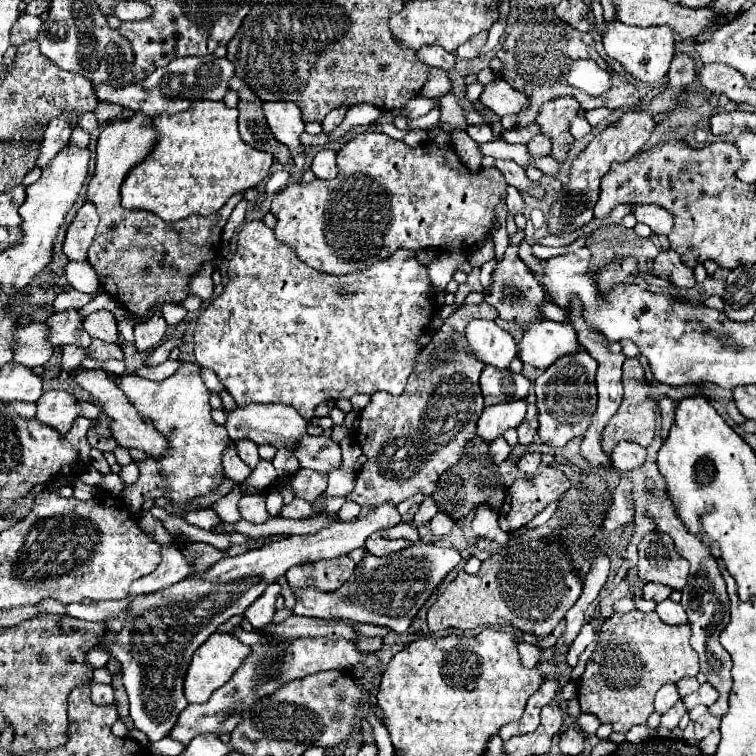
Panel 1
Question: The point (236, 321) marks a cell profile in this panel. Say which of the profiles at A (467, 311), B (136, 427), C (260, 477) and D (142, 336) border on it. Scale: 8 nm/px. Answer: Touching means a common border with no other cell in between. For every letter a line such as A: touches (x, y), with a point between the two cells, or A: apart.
A: touches (406, 381)
B: apart
C: apart
D: apart

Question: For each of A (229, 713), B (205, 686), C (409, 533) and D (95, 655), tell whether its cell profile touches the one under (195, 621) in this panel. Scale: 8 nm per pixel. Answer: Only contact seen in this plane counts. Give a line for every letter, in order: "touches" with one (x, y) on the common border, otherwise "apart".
A: touches (177, 719)
B: touches (187, 668)
C: touches (393, 526)
D: touches (106, 648)

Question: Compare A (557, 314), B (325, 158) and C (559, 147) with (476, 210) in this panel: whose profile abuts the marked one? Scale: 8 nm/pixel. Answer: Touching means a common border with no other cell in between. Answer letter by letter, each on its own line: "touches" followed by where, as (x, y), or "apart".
A: apart
B: touches (337, 171)
C: apart

